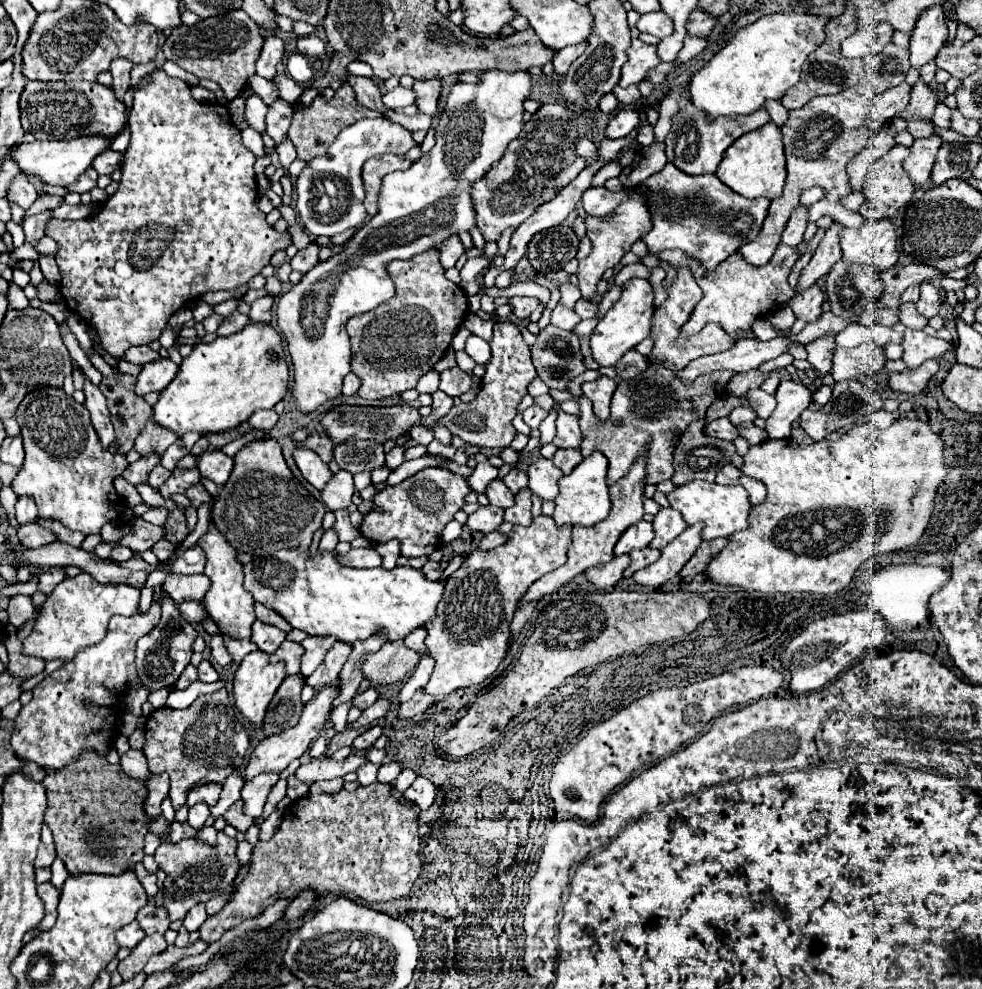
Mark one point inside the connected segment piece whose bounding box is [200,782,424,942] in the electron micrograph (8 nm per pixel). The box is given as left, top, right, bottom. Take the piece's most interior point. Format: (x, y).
(365, 843)

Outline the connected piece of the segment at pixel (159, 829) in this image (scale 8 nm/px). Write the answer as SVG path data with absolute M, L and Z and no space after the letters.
M160 814L150 824L148 830L156 836L160 836L164 842L156 848L156 862L166 872L164 882L164 908L170 914L170 920L184 920L186 912L196 904L206 904L210 898L220 896L236 878L240 870L240 862L236 858L236 840L226 836L224 832L218 832L218 840L214 846L210 846L204 840L180 840L180 842L168 842L170 834L170 822Z

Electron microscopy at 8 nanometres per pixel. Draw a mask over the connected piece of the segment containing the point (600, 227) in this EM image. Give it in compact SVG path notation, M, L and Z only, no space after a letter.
M634 194L628 200L624 200L616 210L614 216L604 220L604 218L596 218L596 216L588 216L586 218L586 228L588 228L588 238L592 240L592 252L588 258L580 260L578 266L578 288L582 292L582 298L594 298L596 296L596 284L600 282L602 274L608 268L614 268L620 258L630 250L630 246L640 240L642 234L646 234L650 230L650 214L646 208L646 200L642 200L642 196Z

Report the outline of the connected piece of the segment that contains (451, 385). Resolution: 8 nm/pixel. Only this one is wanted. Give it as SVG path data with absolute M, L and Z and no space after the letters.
M458 366L448 368L440 374L440 390L446 392L448 396L462 396L464 392L470 390L472 378L468 372L460 370Z

